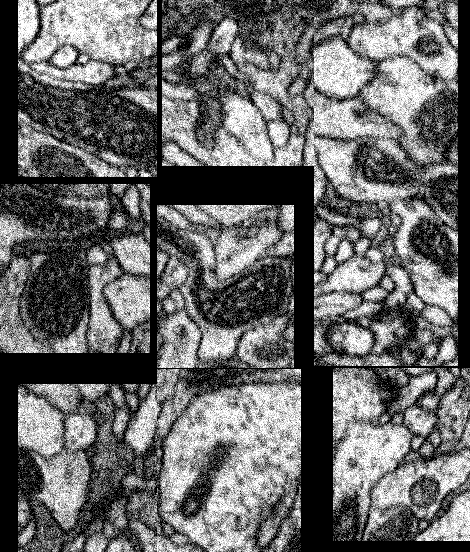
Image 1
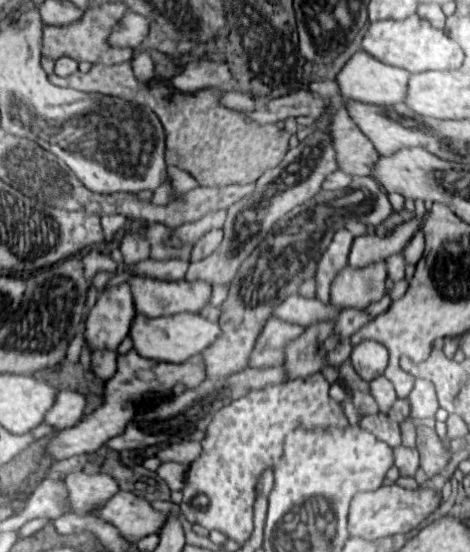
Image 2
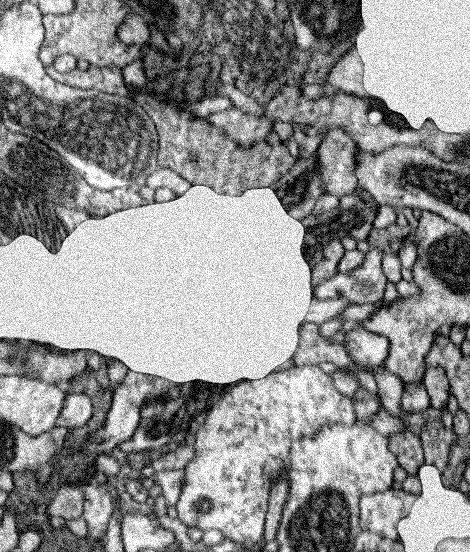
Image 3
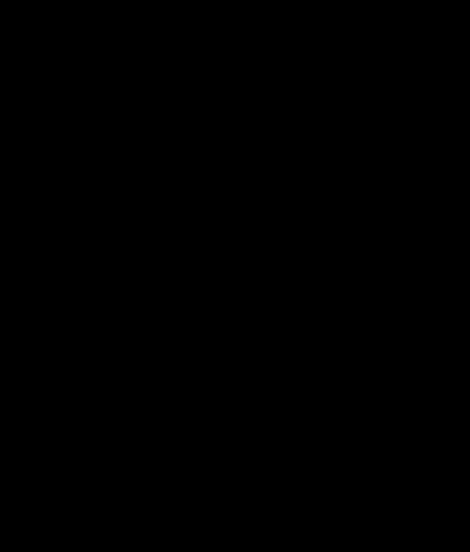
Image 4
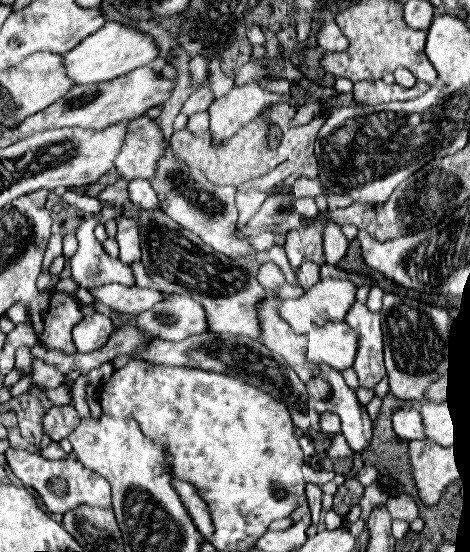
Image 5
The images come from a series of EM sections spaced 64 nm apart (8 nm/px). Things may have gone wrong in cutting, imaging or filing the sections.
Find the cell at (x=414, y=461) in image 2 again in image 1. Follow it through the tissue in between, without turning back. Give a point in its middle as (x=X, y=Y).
(x=422, y=423)

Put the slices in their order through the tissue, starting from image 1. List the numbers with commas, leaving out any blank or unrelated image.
1, 5, 3, 2

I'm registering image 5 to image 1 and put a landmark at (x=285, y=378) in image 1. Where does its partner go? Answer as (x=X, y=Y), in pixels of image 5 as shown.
(x=156, y=362)

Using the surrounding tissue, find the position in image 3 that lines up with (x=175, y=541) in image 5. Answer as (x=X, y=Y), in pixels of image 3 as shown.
(x=296, y=539)

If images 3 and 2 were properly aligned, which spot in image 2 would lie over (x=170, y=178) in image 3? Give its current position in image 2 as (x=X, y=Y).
(x=174, y=174)

